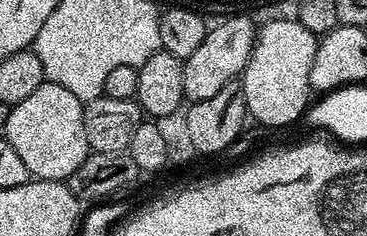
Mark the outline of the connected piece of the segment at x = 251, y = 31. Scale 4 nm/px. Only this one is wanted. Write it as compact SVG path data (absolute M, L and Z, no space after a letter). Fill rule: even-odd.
M226 17L215 29L214 26L207 28L204 43L200 43L200 47L196 47L196 51L192 51L192 55L188 55L182 61L185 100L193 103L204 99L212 99L212 95L216 95L216 91L220 91L220 87L231 84L245 69L254 50L254 40L258 38L258 30L259 26L254 25L254 21L250 17Z

